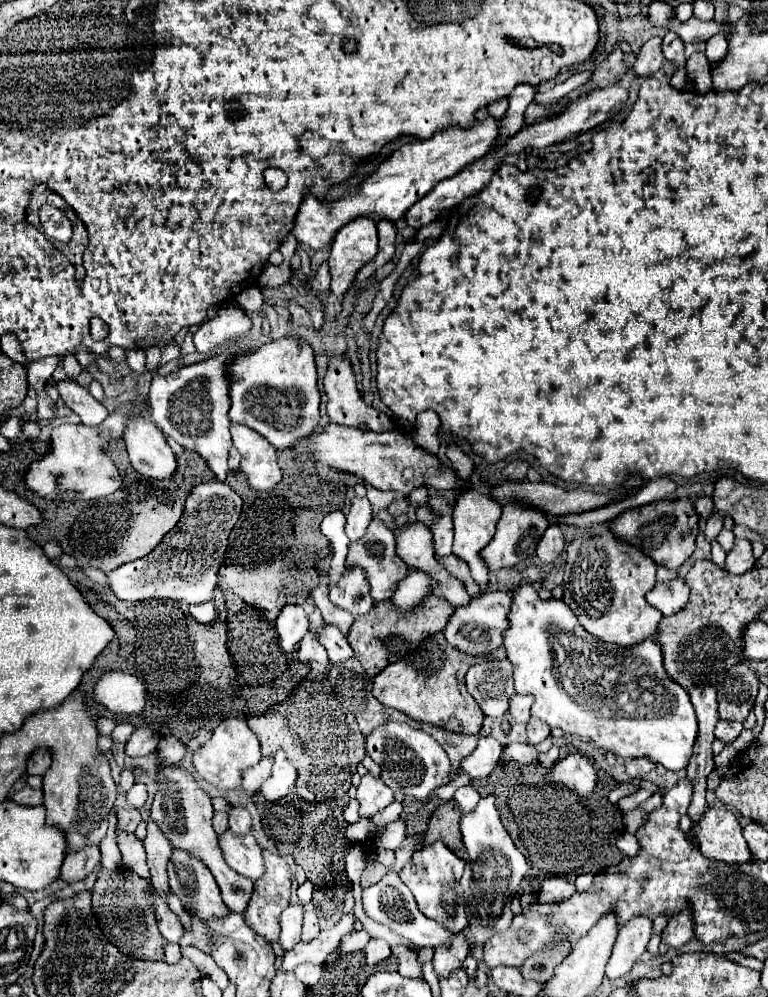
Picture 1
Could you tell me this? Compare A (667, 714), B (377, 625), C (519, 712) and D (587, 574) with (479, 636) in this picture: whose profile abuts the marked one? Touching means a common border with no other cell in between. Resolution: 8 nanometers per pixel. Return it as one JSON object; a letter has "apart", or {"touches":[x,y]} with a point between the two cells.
{"A":{"touches":[508,618]},"B":{"touches":[447,621]},"C":"apart","D":"apart"}

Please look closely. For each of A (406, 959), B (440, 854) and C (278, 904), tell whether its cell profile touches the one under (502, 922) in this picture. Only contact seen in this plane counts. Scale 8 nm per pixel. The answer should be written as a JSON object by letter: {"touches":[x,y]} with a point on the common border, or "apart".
{"A":"apart","B":{"touches":[462,894]},"C":"apart"}

